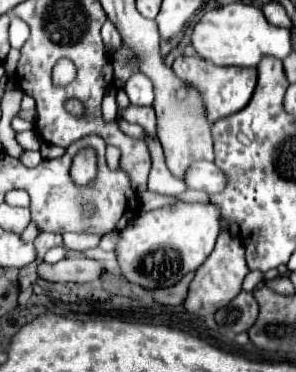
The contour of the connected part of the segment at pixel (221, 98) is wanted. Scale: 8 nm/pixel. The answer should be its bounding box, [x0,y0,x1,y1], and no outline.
[173,57,257,123]

